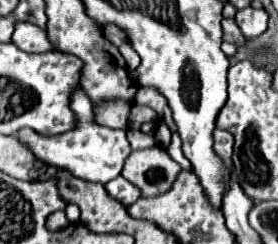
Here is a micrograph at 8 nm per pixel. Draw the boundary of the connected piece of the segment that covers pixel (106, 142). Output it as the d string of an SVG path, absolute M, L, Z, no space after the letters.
M81 88L77 92L73 92L73 112L77 112L77 118L79 118L79 124L73 132L65 132L61 136L41 136L41 134L33 132L31 128L23 128L17 132L17 136L21 140L25 140L29 144L29 148L33 148L35 156L39 160L45 160L45 164L65 168L73 176L89 180L89 182L107 184L109 180L113 180L121 174L123 164L125 164L127 156L131 154L131 146L127 142L125 130L101 128L99 124L93 124L91 104Z

